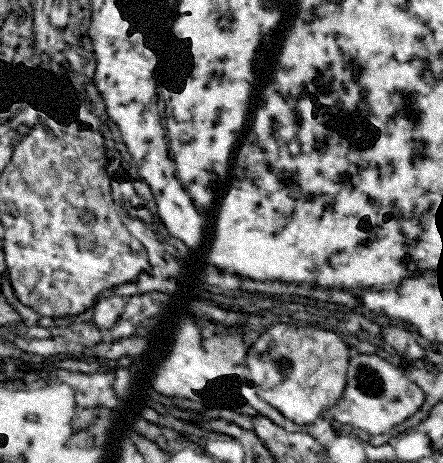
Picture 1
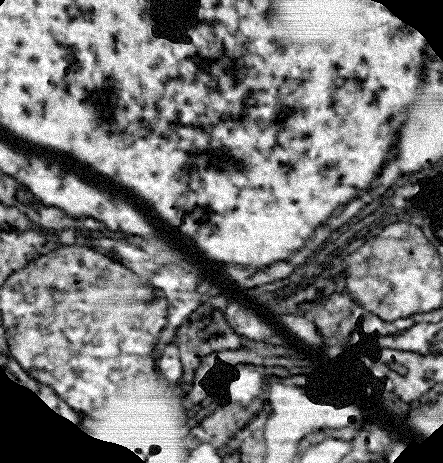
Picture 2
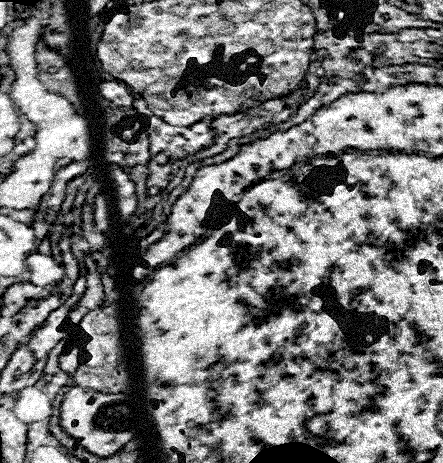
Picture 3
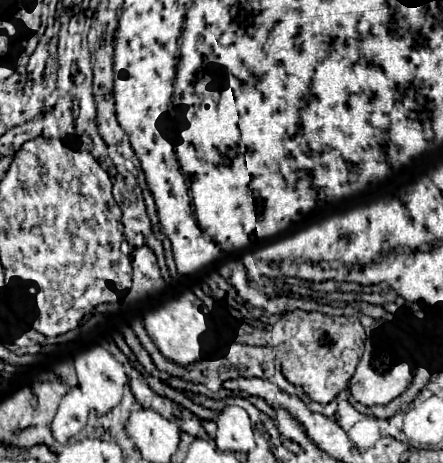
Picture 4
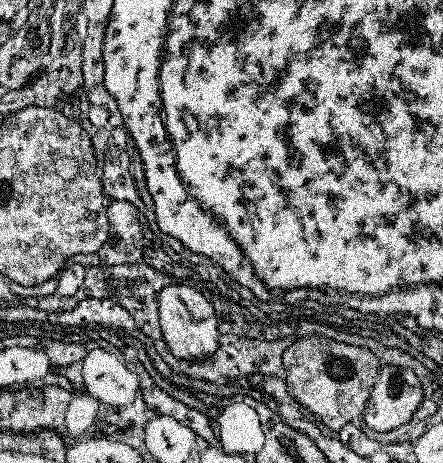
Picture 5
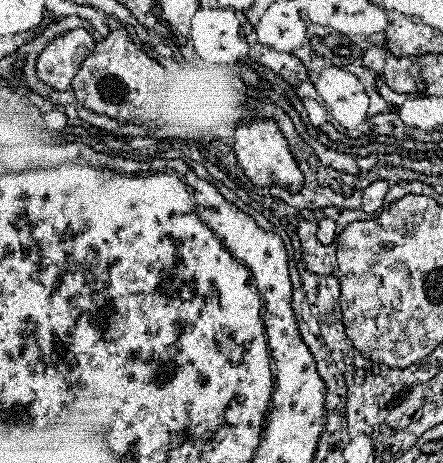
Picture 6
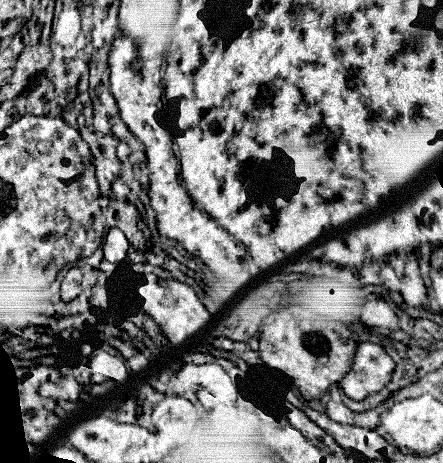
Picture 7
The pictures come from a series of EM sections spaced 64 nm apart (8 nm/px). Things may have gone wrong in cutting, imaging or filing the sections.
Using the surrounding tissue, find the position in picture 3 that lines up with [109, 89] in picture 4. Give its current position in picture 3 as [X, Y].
[368, 89]

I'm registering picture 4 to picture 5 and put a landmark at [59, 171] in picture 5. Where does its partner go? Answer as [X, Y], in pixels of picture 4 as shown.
[78, 211]

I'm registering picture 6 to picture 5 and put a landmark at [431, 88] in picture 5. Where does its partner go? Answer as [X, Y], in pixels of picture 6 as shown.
[3, 361]

